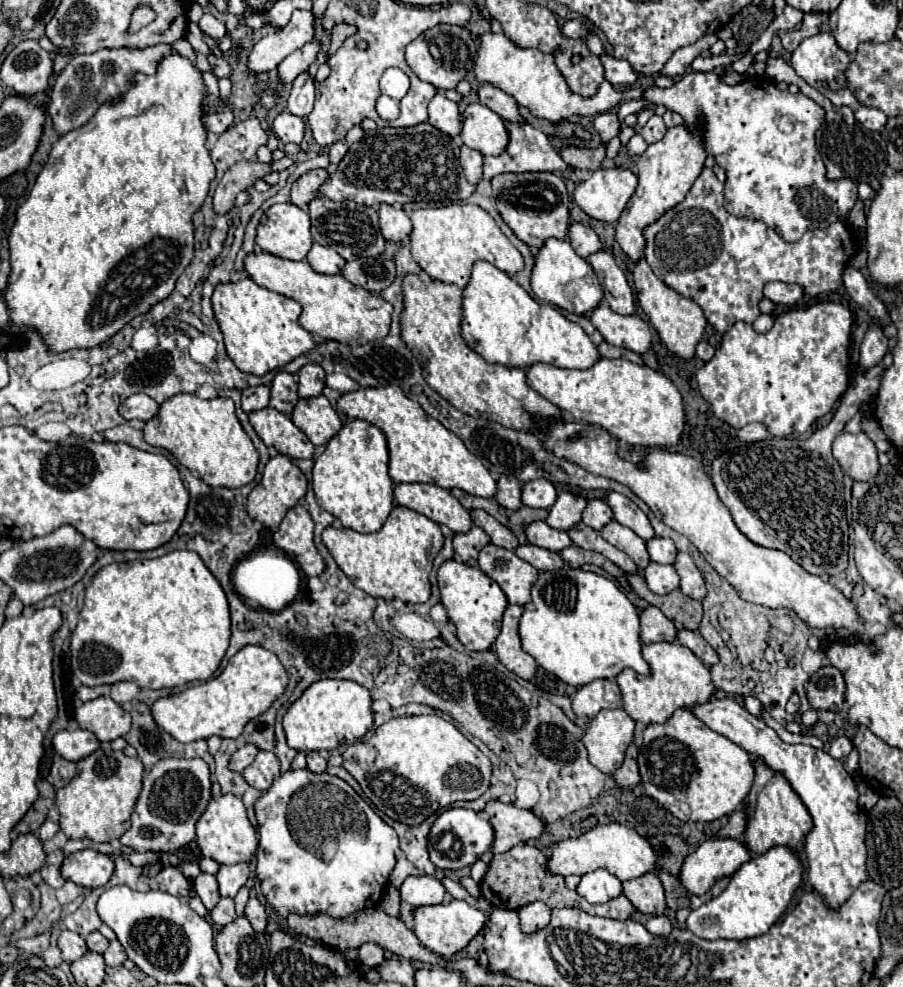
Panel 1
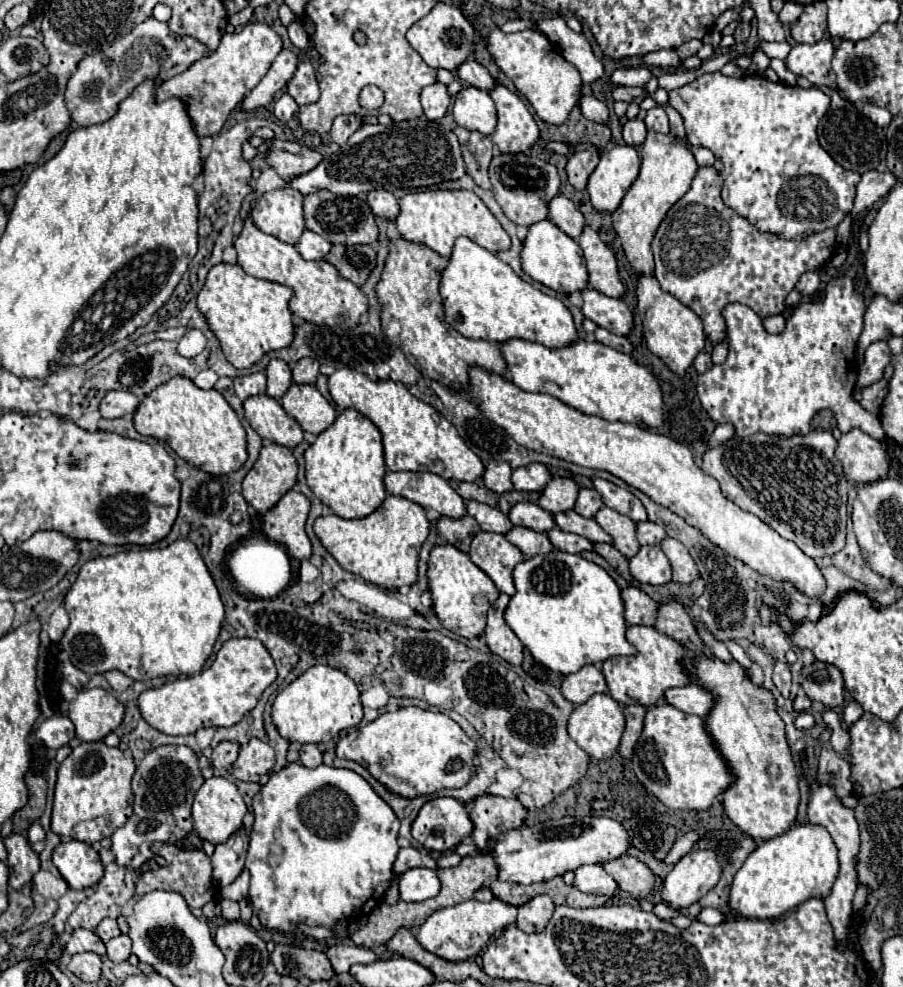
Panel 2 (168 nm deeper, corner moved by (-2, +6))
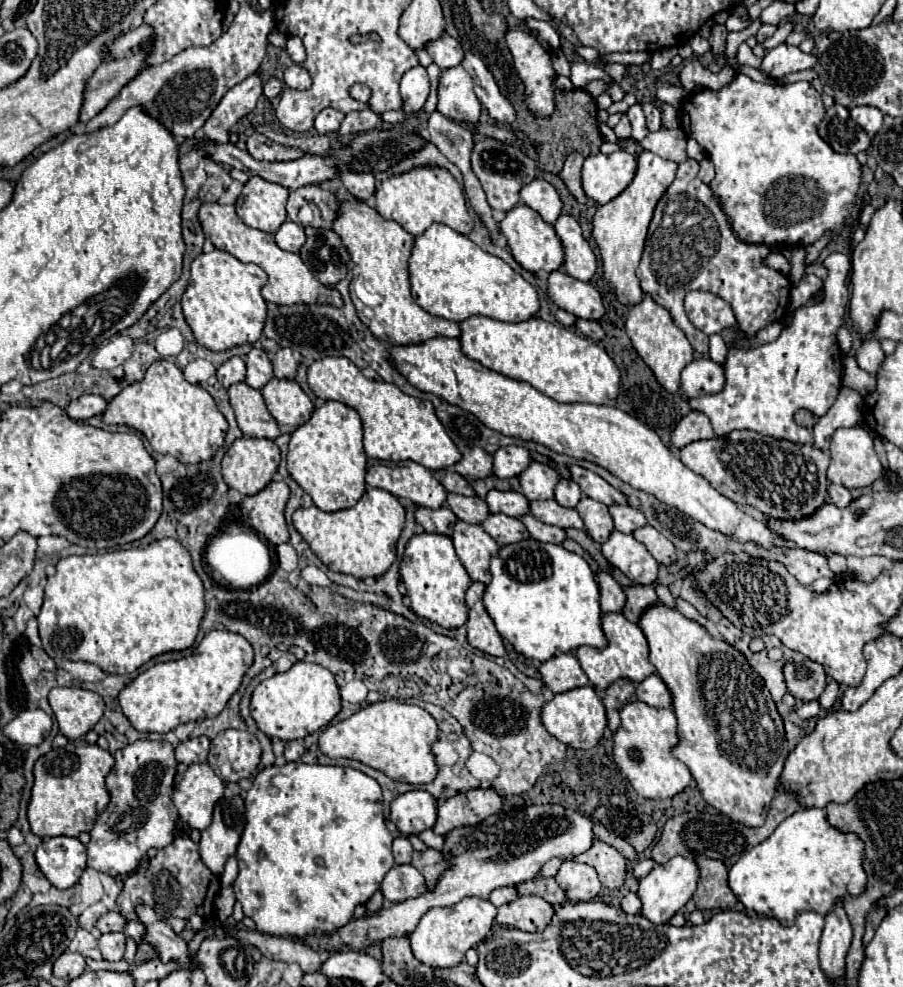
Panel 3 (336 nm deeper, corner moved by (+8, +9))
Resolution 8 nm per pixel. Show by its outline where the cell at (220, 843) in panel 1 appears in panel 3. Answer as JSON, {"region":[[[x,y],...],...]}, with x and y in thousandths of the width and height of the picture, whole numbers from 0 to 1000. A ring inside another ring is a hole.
{"region":[[[213,774],[204,784],[195,786],[193,817],[199,823],[199,831],[210,839],[228,841],[246,806],[248,792],[230,774]]]}

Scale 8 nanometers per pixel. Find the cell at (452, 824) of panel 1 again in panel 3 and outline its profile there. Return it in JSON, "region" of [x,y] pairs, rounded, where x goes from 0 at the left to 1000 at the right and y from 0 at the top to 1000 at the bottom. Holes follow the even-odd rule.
{"region":[[[450,802],[434,813],[432,831],[447,847],[478,841],[485,829],[485,813],[476,802]]]}

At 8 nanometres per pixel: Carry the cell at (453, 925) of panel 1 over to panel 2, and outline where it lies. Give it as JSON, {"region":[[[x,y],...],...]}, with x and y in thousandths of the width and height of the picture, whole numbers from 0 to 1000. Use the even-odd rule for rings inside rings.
{"region":[[[527,911],[507,915],[503,919],[492,919],[481,923],[465,939],[463,939],[463,955],[476,966],[494,972],[494,974],[516,974],[527,970],[540,951],[551,943],[571,933],[571,919],[563,917],[554,911],[545,911],[540,915],[532,915]]]}

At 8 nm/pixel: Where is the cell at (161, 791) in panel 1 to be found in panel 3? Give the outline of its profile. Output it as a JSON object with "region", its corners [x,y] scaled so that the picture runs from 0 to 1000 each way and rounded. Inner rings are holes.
{"region":[[[151,750],[140,758],[126,764],[128,776],[117,786],[117,796],[122,802],[122,817],[106,829],[106,835],[100,843],[97,853],[97,877],[104,881],[113,881],[117,886],[131,888],[142,886],[153,879],[153,873],[166,859],[179,859],[193,851],[193,837],[197,831],[197,821],[190,813],[193,802],[193,786],[197,778],[197,770],[193,766],[193,756],[188,752],[173,752],[173,750]]]}

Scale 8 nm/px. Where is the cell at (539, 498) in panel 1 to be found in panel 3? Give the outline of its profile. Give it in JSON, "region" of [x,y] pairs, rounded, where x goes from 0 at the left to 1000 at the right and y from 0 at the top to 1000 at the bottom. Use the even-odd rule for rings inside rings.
{"region":[[[578,452],[556,454],[545,464],[547,464],[547,482],[551,482],[551,484],[576,482],[589,468],[587,458]]]}

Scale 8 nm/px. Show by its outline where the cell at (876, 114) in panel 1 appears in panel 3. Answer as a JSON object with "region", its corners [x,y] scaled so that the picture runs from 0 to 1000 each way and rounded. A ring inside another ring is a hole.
{"region":[[[948,107],[941,111],[941,118],[946,120],[946,124],[950,124],[961,136],[970,136],[977,128],[977,120],[979,116],[968,109],[968,107]]]}

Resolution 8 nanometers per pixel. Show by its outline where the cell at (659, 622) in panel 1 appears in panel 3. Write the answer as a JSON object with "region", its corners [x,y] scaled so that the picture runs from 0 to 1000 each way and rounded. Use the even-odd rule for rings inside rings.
{"region":[[[664,580],[662,582],[662,592],[664,592],[664,614],[667,620],[689,620],[691,612],[693,612],[693,600],[691,596],[673,582],[673,580]]]}

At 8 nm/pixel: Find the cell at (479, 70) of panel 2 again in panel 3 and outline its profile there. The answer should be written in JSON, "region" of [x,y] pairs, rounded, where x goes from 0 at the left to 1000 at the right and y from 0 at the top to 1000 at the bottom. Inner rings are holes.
{"region":[[[492,34],[489,39],[476,43],[476,47],[472,49],[474,55],[478,57],[481,65],[492,71],[492,69],[503,69],[503,67],[509,67],[512,61],[514,61],[514,51],[509,47],[507,41],[498,39],[496,34]]]}

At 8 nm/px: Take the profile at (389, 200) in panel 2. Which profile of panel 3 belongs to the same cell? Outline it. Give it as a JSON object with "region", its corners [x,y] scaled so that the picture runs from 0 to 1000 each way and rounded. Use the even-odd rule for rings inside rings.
{"region":[[[379,176],[377,180],[385,195],[399,205],[405,205],[416,197],[416,182],[412,176]]]}

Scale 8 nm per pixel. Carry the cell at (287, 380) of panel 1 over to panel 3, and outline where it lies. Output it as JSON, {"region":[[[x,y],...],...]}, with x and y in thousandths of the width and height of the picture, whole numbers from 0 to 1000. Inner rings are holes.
{"region":[[[279,353],[275,357],[275,367],[272,367],[272,389],[283,393],[283,395],[290,395],[299,383],[303,381],[301,377],[301,367],[297,365],[295,357],[288,355],[288,353]]]}

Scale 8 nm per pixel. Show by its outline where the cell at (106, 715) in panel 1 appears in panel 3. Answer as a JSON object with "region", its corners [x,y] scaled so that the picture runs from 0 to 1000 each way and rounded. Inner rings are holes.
{"region":[[[58,697],[53,709],[66,742],[78,750],[91,748],[115,725],[115,709],[102,699]]]}

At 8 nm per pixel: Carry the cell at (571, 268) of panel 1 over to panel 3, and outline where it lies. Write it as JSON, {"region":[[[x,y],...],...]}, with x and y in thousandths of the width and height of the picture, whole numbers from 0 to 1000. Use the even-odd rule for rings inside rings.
{"region":[[[574,207],[569,213],[565,213],[560,217],[560,221],[554,227],[554,235],[560,239],[563,243],[563,251],[569,259],[569,263],[585,276],[594,278],[594,276],[616,276],[625,270],[625,249],[618,241],[618,237],[614,235],[611,227],[605,227],[600,223],[600,219],[591,213],[587,213],[583,207]]]}

